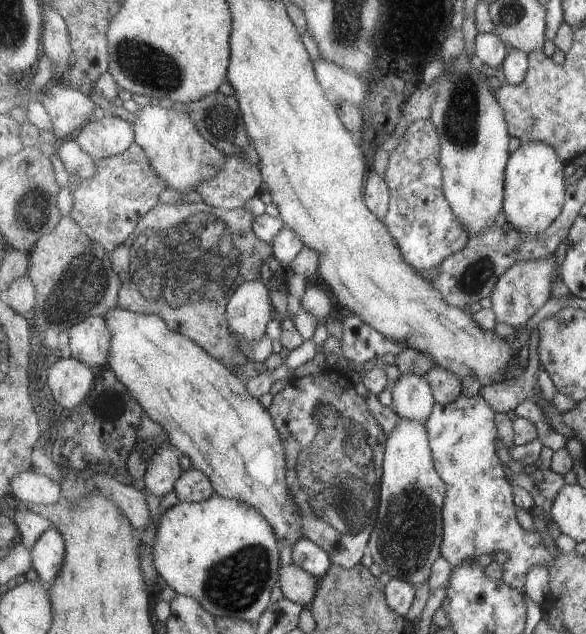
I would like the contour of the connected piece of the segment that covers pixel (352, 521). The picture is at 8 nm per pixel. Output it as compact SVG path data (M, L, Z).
M325 367L316 374L291 379L278 392L268 408L276 420L277 428L284 440L288 468L286 476L289 486L302 508L304 536L324 548L333 565L350 569L365 556L365 548L377 524L382 482L384 456L388 437L377 418L371 414L366 398L355 390L356 384L347 373Z

